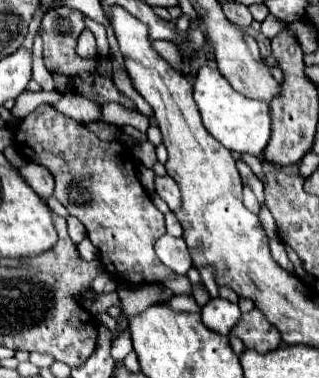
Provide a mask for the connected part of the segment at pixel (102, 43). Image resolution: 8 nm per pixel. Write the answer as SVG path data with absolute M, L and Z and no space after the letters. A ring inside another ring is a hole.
M85 17L85 25L86 28L92 31L92 33L95 35L99 57L107 57L110 46L108 43L106 28L100 23L97 23L92 19L89 19L88 17Z

